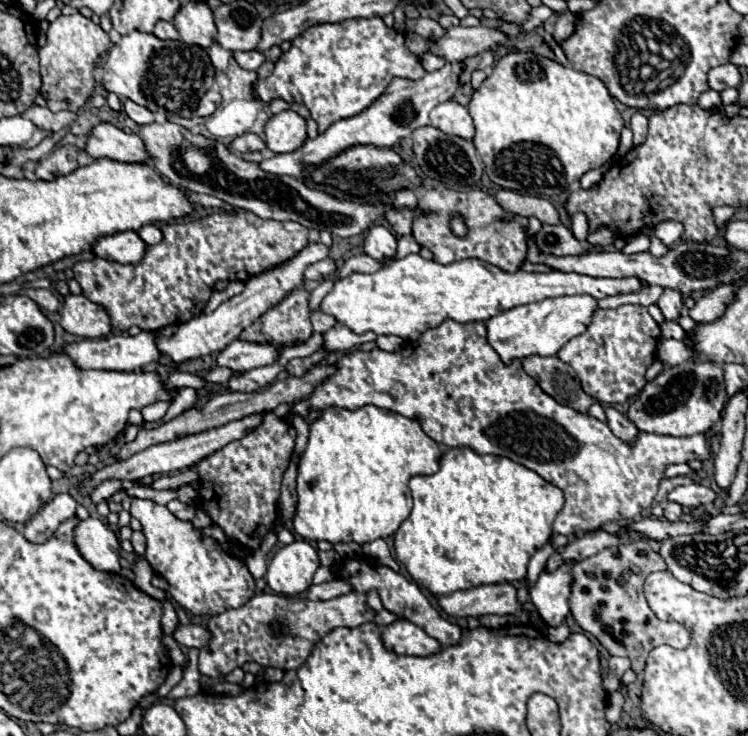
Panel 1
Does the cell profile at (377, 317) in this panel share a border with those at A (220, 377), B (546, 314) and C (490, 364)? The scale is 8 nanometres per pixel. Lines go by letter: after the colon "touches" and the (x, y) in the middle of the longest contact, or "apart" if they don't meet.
A: apart
B: touches (540, 300)
C: touches (441, 323)

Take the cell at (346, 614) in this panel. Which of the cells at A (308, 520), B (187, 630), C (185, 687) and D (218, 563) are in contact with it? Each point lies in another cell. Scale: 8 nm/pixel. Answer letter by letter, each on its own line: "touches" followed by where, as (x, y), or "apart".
A: apart
B: touches (208, 638)
C: touches (197, 665)
D: touches (232, 607)

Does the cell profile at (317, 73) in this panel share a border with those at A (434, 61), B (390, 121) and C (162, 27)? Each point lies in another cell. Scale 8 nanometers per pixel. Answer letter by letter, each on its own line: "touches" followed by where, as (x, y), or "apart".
A: touches (421, 64)
B: touches (374, 100)
C: apart

